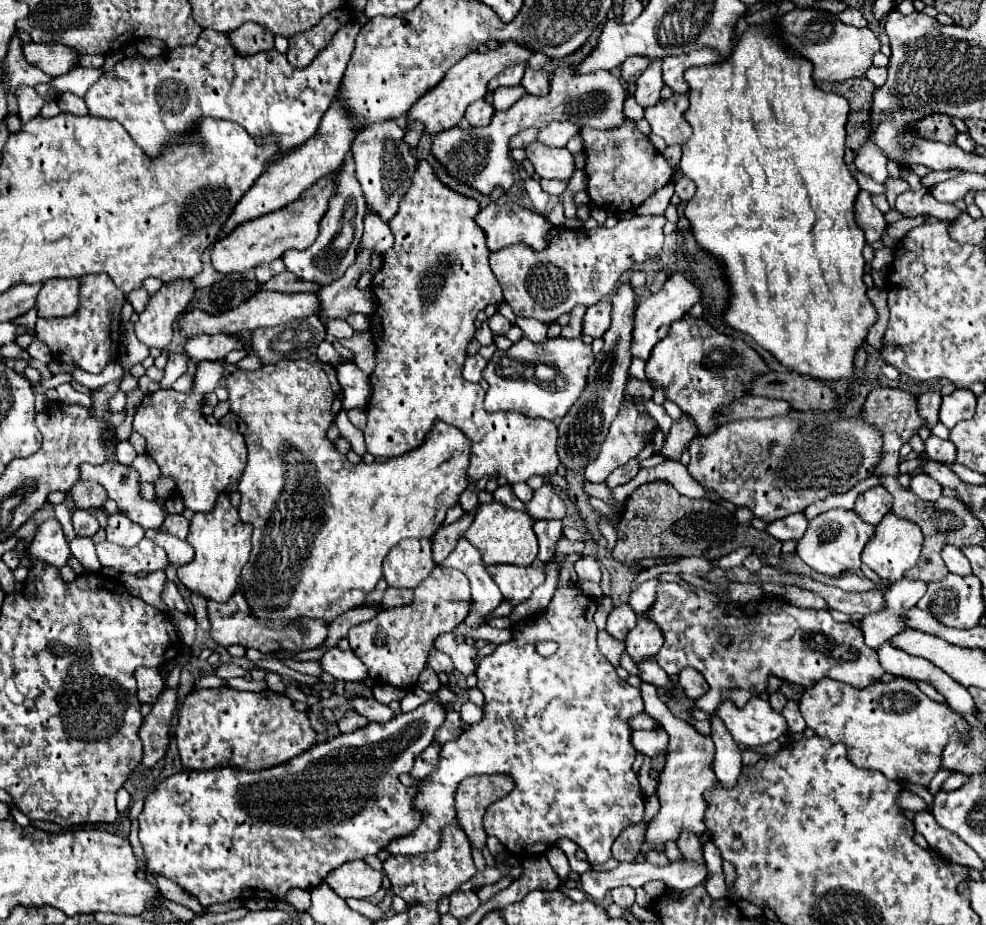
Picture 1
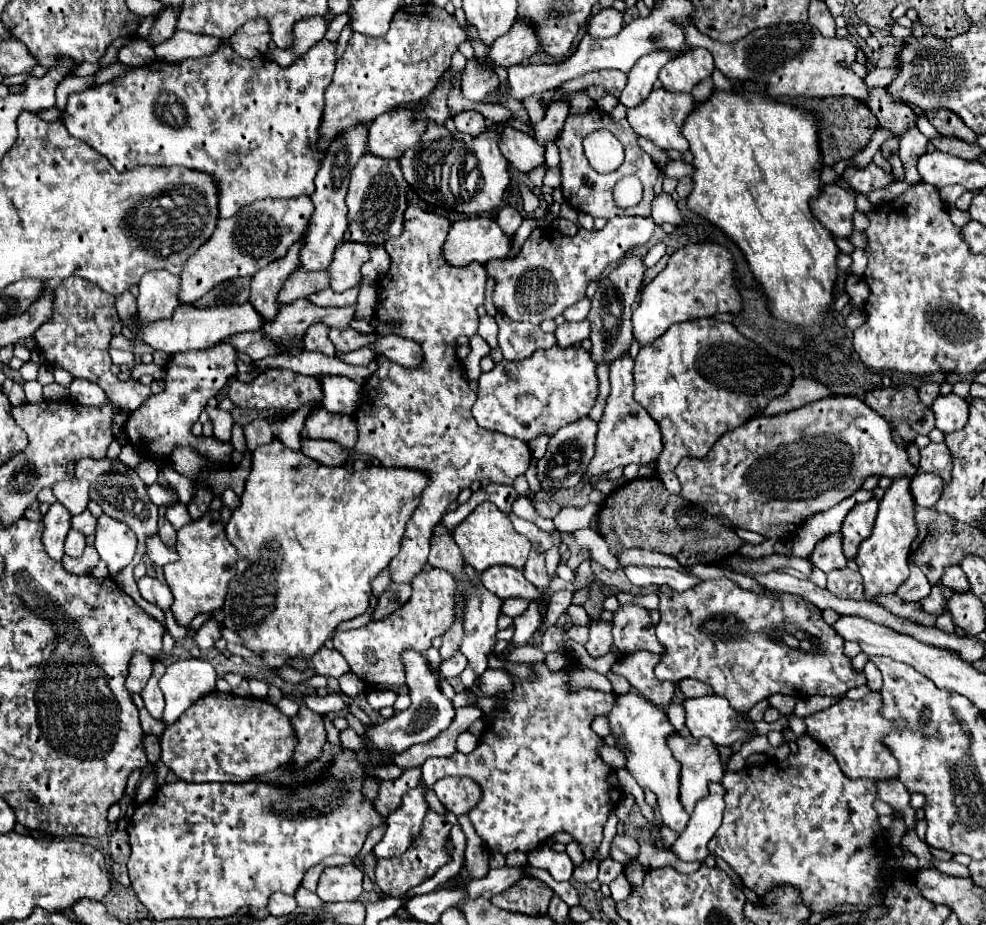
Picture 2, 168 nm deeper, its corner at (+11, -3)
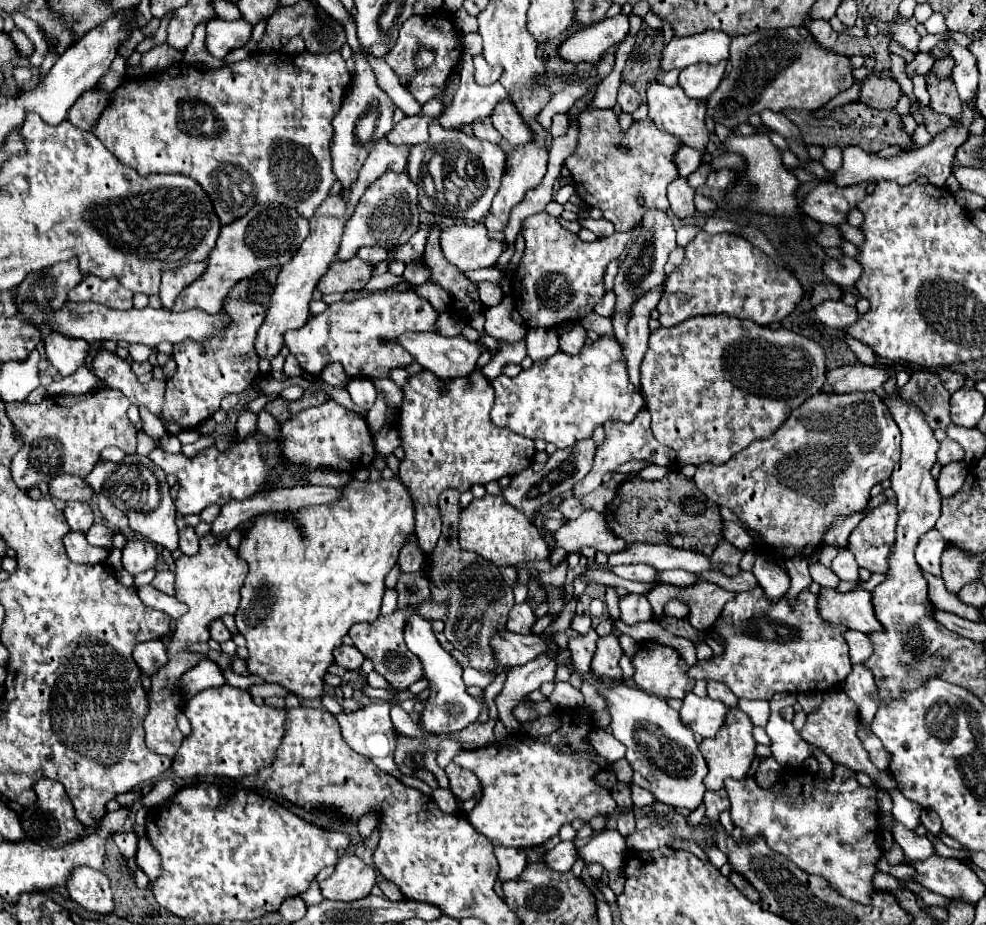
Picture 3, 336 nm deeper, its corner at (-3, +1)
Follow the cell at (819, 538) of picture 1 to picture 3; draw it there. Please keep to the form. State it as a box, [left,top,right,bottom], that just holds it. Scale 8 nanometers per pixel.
[833,549,859,581]

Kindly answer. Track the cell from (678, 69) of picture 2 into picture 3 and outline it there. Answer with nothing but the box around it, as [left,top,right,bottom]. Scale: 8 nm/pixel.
[679,61,727,99]

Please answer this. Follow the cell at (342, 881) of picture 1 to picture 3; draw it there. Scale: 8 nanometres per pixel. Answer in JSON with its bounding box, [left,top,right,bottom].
[321,855,377,901]

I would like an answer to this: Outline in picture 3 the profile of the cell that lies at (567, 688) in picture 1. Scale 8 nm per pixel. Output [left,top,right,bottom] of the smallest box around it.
[453,709,617,849]

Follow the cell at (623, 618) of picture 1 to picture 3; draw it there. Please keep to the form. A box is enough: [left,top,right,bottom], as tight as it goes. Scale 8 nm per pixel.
[591,635,623,679]

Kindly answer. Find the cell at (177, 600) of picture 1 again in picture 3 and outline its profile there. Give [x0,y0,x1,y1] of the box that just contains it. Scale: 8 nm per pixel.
[151,571,175,595]

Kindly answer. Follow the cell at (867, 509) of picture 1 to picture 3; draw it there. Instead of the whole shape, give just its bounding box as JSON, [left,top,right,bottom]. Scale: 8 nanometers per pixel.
[849,501,897,573]

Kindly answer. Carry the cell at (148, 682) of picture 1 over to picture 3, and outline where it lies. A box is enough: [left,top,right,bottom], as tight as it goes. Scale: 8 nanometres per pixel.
[133,639,167,677]

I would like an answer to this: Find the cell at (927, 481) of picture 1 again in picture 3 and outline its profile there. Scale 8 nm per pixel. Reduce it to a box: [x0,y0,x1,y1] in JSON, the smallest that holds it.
[937,461,967,497]

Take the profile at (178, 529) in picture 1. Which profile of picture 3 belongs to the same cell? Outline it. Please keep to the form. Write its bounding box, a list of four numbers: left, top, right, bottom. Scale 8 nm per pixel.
[177,517,199,555]

